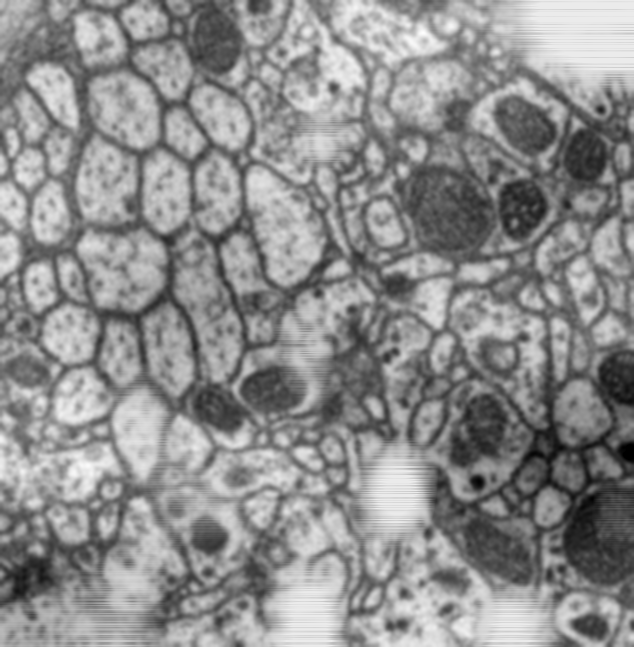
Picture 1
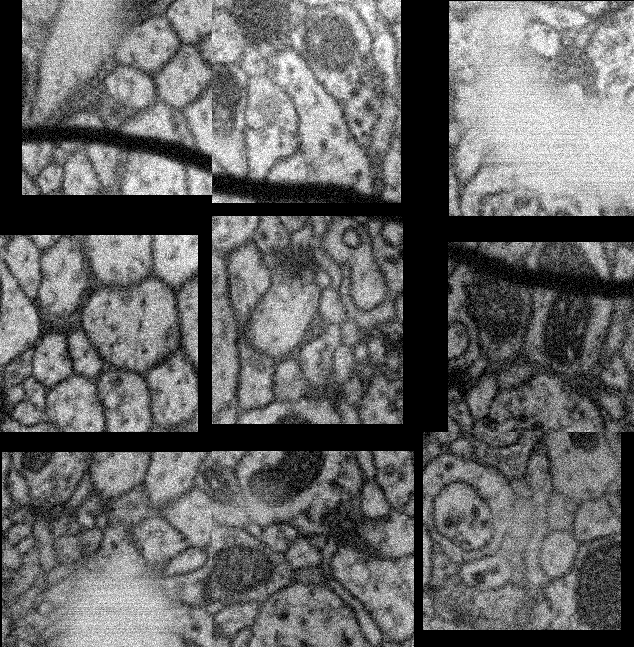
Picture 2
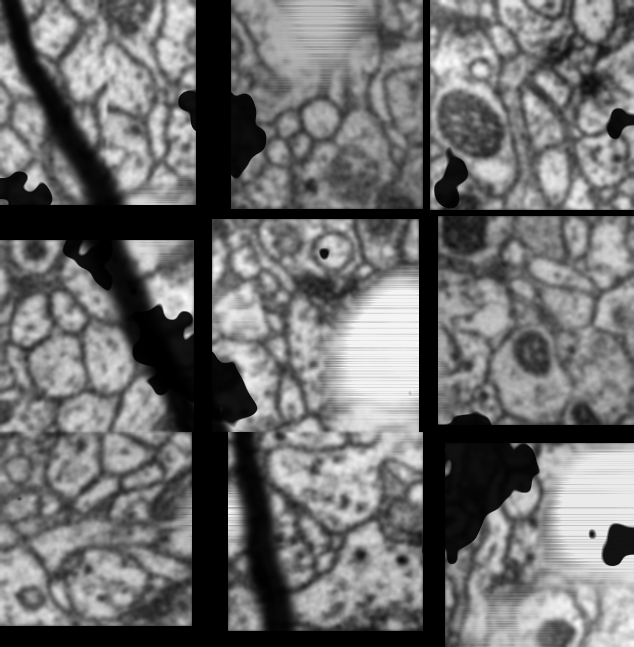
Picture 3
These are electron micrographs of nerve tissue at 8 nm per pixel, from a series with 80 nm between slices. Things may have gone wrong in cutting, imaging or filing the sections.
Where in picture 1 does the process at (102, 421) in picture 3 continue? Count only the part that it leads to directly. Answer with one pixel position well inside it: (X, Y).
(82, 397)

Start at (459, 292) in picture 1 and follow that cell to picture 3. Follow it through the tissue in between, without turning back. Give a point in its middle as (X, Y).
(477, 311)

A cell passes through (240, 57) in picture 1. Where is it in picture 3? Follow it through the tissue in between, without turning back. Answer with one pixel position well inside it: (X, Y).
(133, 4)

